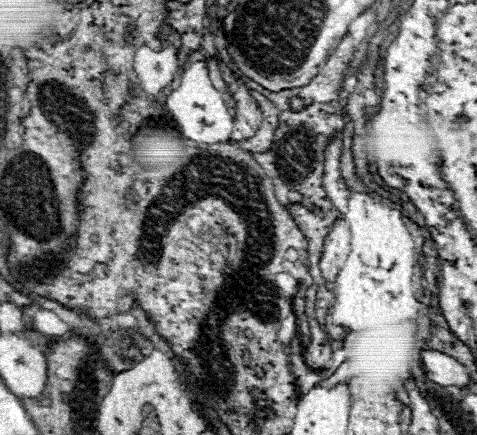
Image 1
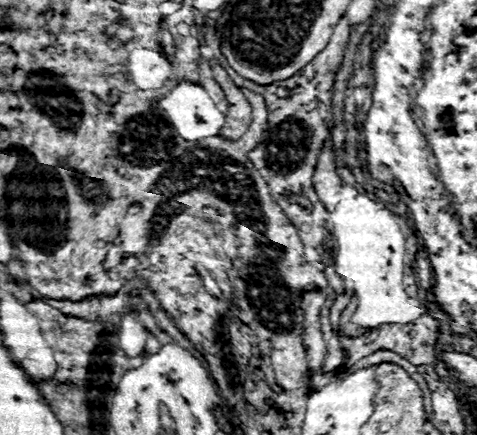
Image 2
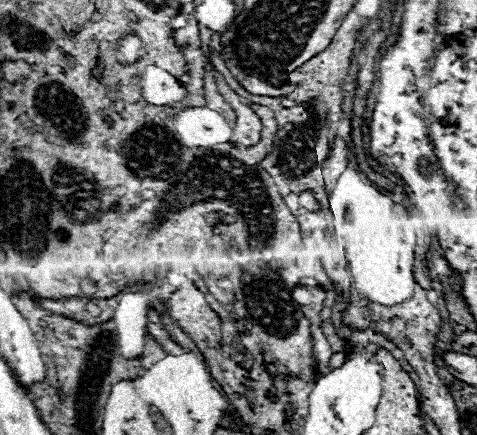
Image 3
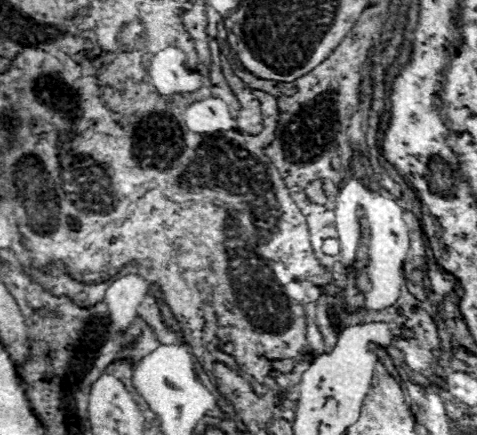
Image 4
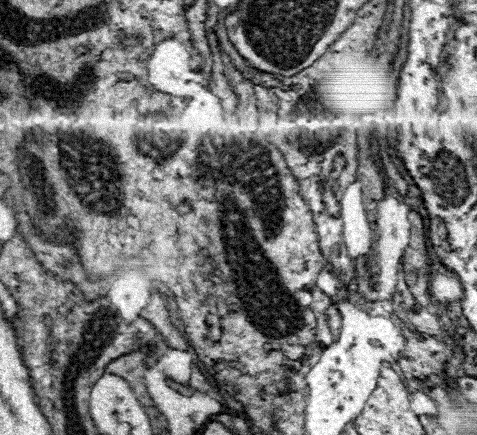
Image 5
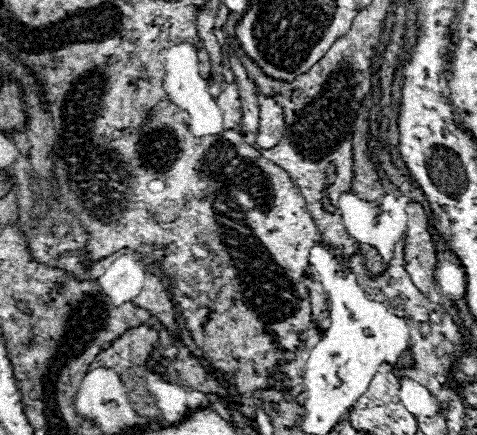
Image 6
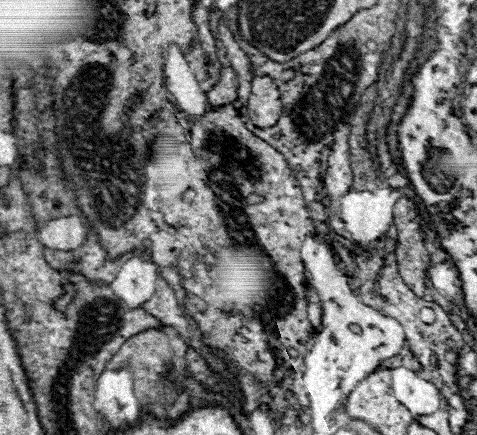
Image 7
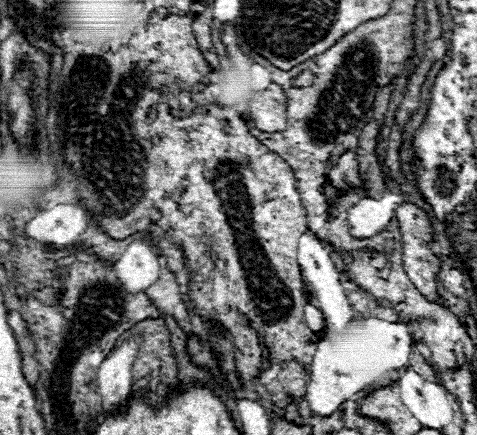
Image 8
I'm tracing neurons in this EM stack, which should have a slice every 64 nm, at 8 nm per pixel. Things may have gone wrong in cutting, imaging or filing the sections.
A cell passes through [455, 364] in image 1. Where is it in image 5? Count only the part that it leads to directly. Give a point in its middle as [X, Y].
[476, 391]

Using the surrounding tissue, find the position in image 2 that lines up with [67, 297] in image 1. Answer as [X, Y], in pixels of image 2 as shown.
[74, 301]

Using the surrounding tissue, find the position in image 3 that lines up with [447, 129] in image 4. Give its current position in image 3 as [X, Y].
[433, 119]

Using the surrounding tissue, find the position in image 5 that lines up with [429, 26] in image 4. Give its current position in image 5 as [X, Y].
[418, 21]

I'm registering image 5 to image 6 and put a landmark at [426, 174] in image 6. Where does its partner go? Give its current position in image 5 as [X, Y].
[430, 179]

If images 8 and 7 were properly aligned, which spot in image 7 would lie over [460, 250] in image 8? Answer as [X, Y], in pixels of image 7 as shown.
[453, 245]

